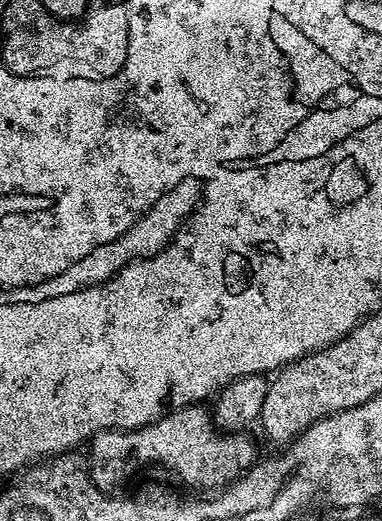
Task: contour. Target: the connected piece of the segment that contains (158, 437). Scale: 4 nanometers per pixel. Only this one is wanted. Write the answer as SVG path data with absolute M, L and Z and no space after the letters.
M204 405L177 407L155 419L150 425L136 427L133 431L97 431L87 448L86 466L92 484L100 491L116 493L127 479L132 479L139 473L140 467L148 467L151 463L161 463L168 471L173 471L188 487L201 487L201 492L212 493L223 489L234 479L240 478L253 463L257 462L256 443L248 433L221 433Z

